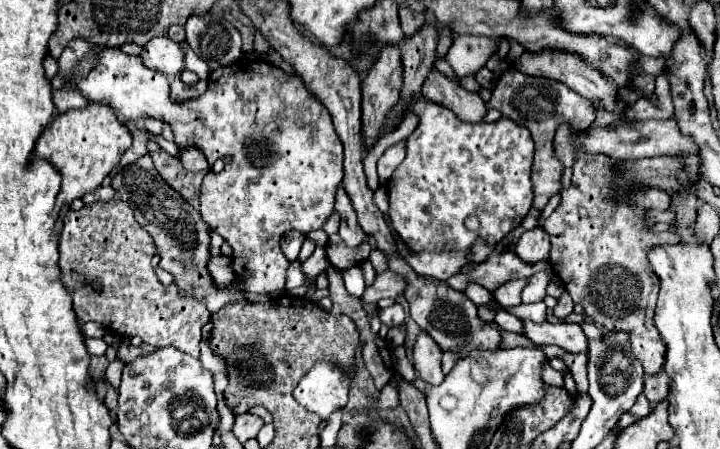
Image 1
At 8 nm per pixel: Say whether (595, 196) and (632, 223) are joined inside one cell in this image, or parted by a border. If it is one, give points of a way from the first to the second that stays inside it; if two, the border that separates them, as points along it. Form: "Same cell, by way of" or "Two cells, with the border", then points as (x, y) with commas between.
Same cell, by way of (609, 222)

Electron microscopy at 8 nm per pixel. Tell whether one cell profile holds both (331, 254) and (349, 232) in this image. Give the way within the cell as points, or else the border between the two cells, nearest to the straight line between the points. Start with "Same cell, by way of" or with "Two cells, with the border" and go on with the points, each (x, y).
Two cells, with the border (338, 233), (340, 235), (340, 238), (342, 238), (342, 240), (344, 241), (344, 244), (346, 244), (346, 246), (349, 247), (359, 246), (367, 238)

